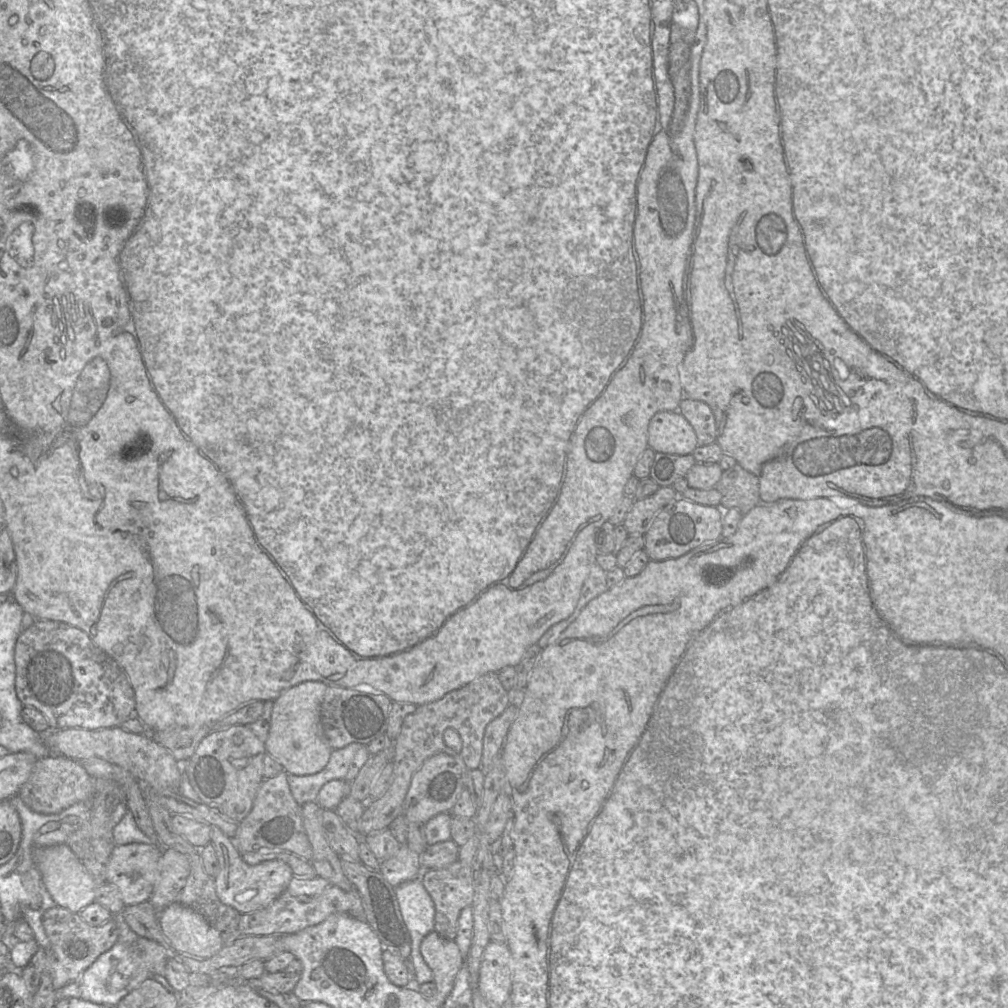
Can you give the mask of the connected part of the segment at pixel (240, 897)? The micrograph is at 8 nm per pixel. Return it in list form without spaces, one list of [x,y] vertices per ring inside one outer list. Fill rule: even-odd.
[[[213,827],[211,839],[220,865],[219,872],[213,878],[216,894],[223,904],[234,908],[242,915],[257,912],[270,905],[285,892],[294,877],[290,866],[280,860],[265,861],[256,865],[247,864],[231,838],[218,827]]]

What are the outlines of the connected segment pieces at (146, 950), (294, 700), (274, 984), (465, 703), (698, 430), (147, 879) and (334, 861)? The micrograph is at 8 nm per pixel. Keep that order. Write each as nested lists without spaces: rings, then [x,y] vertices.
[[[114,915],[118,930],[118,941],[112,948],[101,954],[75,982],[80,990],[80,998],[99,1005],[116,1007],[122,998],[139,984],[152,977],[167,989],[172,989],[169,982],[161,975],[166,963],[166,948],[156,941],[139,937],[120,915]]]
[[[322,682],[295,685],[274,701],[270,729],[265,741],[266,755],[275,759],[288,775],[306,776],[319,773],[327,765],[331,748],[326,743],[320,725],[320,705],[328,686]]]
[[[295,959],[284,970],[276,973],[265,972],[260,978],[249,980],[248,985],[254,985],[272,994],[288,994],[294,990],[301,974],[302,964]]]
[[[488,673],[439,700],[417,706],[413,713],[407,715],[399,735],[393,741],[390,786],[383,796],[364,806],[360,820],[363,837],[389,829],[402,815],[412,777],[427,759],[445,753],[460,760],[468,770],[480,768],[485,729],[509,704],[509,691],[504,688],[497,673]]]
[[[685,398],[680,402],[678,411],[693,427],[699,445],[716,443],[716,421],[712,410],[706,403]]]
[[[126,844],[114,847],[110,856],[106,880],[120,893],[126,905],[149,901],[153,892],[161,848],[158,844]]]
[[[315,802],[301,805],[305,831],[312,849],[310,862],[317,877],[345,891],[352,891],[354,888],[342,870],[342,859],[331,848],[323,829],[321,816],[324,810]]]

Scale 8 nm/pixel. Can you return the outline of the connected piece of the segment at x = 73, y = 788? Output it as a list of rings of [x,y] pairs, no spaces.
[[[63,756],[45,757],[34,763],[30,777],[16,796],[36,813],[56,814],[80,801],[89,801],[95,793],[96,780],[78,761]]]

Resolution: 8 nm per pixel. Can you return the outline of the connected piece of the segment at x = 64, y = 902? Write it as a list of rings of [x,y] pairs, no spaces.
[[[57,844],[34,850],[34,861],[43,883],[56,905],[78,913],[94,902],[97,884],[83,864],[66,844]]]

